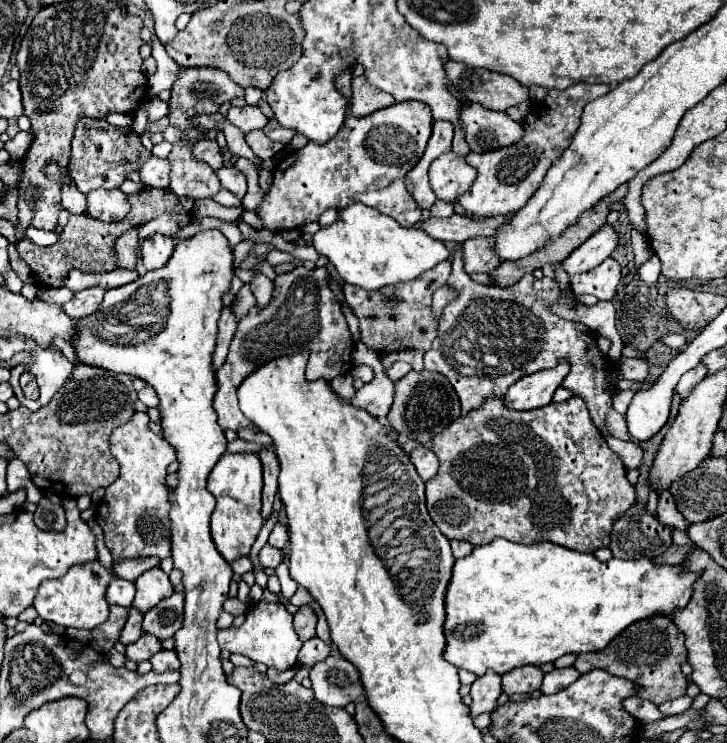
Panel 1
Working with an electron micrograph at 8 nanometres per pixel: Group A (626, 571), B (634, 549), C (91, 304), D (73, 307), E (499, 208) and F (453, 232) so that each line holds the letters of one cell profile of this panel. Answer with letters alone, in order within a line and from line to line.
A
B
C D
E
F

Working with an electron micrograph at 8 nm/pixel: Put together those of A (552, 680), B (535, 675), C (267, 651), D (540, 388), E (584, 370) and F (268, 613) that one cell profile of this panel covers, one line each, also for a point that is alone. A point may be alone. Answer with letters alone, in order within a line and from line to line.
A
B
C F
D
E

